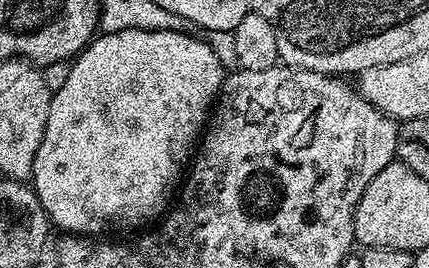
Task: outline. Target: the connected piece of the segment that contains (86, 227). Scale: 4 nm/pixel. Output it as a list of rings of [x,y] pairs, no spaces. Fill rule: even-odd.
[[[124,31],[97,34],[92,42],[75,59],[71,60],[68,74],[63,76],[61,82],[64,84],[53,90],[50,117],[46,121],[46,133],[42,137],[42,145],[38,145],[38,157],[34,157],[30,186],[36,192],[38,201],[42,201],[42,209],[48,214],[49,224],[53,228],[61,227],[61,232],[70,235],[100,237],[105,234],[103,231],[112,231],[115,227],[141,226],[140,228],[143,228],[157,217],[163,216],[181,186],[182,176],[193,158],[194,148],[210,118],[210,112],[225,78],[226,70],[215,56],[214,49],[204,44],[195,34],[187,35],[184,32],[168,31]]]

